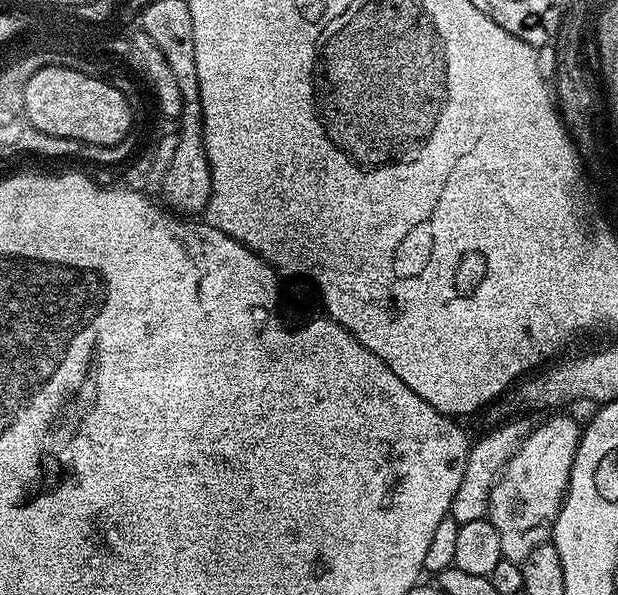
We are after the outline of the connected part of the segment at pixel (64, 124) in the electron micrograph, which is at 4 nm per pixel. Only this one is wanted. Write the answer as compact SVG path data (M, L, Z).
M46 65L38 70L25 90L24 102L30 122L48 135L78 140L82 145L114 147L122 143L134 128L129 97L120 93L112 82L98 77L62 65Z

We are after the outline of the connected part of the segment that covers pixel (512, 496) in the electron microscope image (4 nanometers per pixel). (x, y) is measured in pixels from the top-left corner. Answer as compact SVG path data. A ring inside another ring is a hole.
M564 414L553 415L556 417L545 424L537 423L493 482L486 516L498 530L498 538L502 538L502 554L506 560L522 561L530 550L549 543L556 515L564 504L582 428L571 415L560 415Z

